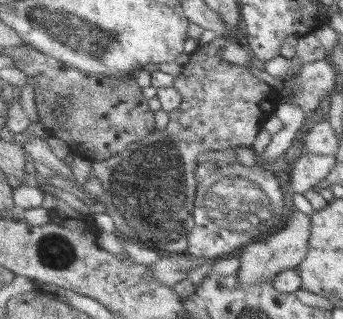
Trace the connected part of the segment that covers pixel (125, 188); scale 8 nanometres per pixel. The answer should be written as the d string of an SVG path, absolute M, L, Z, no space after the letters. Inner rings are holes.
M219 37L210 44L200 44L191 55L190 63L183 67L183 74L175 78L175 85L182 93L183 103L170 114L172 120L164 134L152 134L135 142L120 154L105 161L97 161L95 174L105 187L102 196L105 212L115 223L120 238L131 237L137 243L158 248L167 253L186 253L191 245L191 234L196 226L196 199L200 182L196 170L199 157L223 148L251 147L270 116L276 115L281 105L281 92L268 82L254 76L246 66L233 64L220 56L224 46L238 39Z

